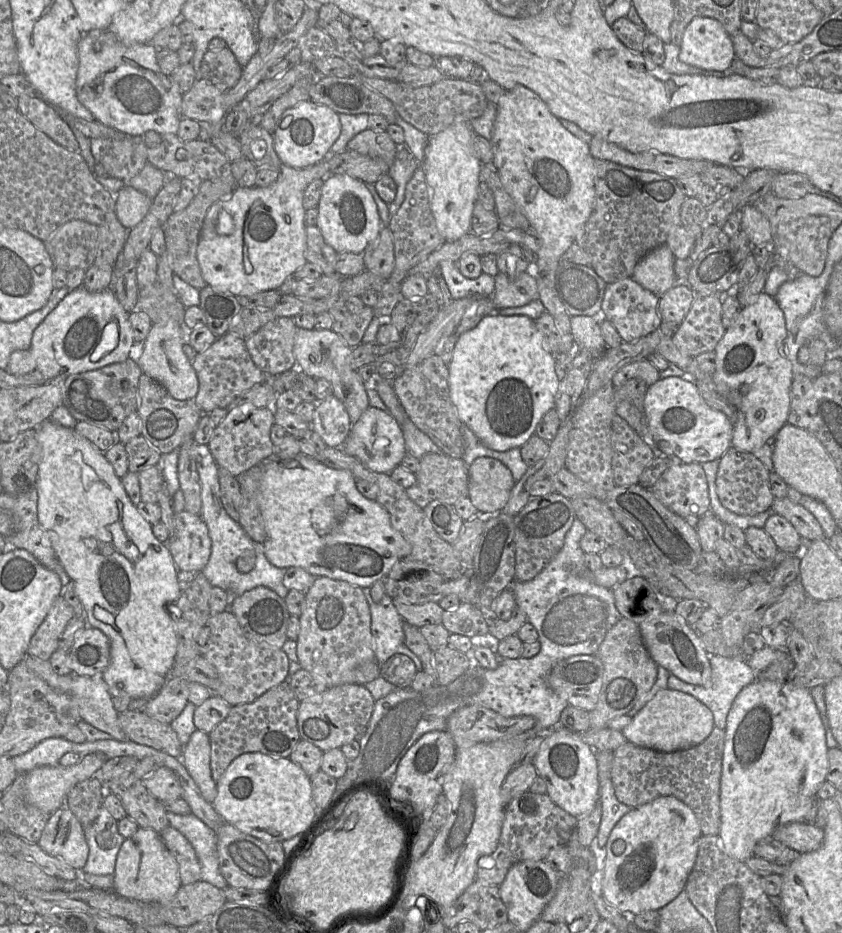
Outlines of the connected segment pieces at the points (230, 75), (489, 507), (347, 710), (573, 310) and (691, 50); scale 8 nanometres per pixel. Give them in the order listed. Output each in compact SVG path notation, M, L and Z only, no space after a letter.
M226 46L219 51L207 51L205 53L201 63L201 72L204 80L222 90L229 90L239 82L243 67Z
M479 457L468 467L468 497L483 516L501 512L515 483L511 471L497 459Z
M344 684L300 702L297 726L300 739L318 747L322 752L341 748L365 733L373 713L375 700L364 685Z
M560 259L555 289L569 316L594 316L601 309L606 283L591 267Z
M694 17L685 28L679 60L704 70L723 72L736 58L730 35L715 19Z

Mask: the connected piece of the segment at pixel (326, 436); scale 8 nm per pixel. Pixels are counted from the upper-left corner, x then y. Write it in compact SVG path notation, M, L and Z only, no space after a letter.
M333 394L315 403L311 428L327 447L341 448L352 426L343 403Z

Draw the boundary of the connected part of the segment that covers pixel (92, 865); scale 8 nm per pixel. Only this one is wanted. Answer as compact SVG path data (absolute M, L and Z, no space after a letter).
M102 806L95 822L89 827L84 827L84 835L89 847L89 854L85 866L79 871L83 874L114 875L116 858L125 838L118 832L118 822Z

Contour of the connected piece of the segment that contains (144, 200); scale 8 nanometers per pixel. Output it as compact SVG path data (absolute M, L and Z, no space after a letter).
M124 185L115 196L116 216L129 231L144 219L153 202L147 195L128 185Z

